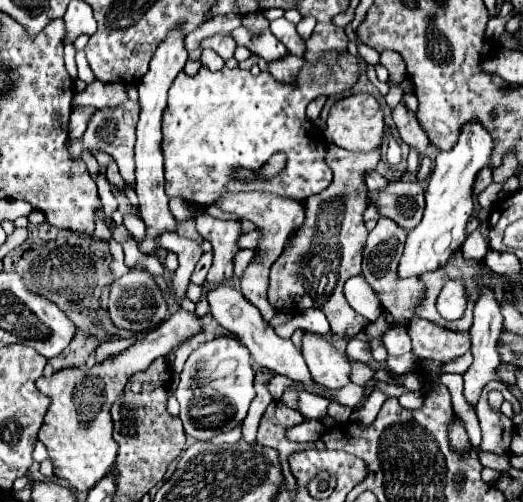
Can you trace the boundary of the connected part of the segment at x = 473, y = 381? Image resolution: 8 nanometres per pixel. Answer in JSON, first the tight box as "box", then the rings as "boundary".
{"box":[463,289,503,407],"boundary":[[[479,289],[479,293],[483,293],[479,297],[479,301],[475,303],[475,309],[473,309],[473,325],[469,329],[469,335],[471,339],[471,352],[473,354],[473,365],[467,369],[467,373],[463,375],[465,377],[465,399],[467,403],[473,407],[479,399],[479,393],[481,389],[491,381],[491,379],[497,379],[495,375],[495,369],[497,365],[501,363],[499,354],[497,353],[497,337],[503,329],[503,317],[501,317],[501,311],[499,311],[499,305],[495,301],[495,295],[491,291],[485,291],[485,289]]]}

